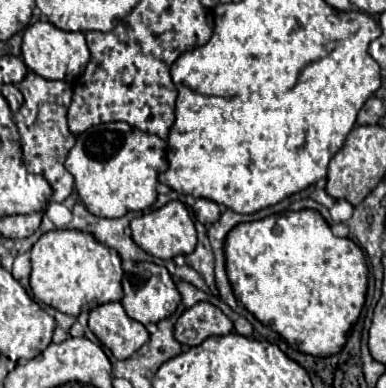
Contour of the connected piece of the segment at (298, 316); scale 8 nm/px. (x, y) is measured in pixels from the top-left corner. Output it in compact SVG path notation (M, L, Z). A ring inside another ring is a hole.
M302 209L302 211L290 211L286 215L270 215L264 219L256 219L256 221L248 221L242 225L236 225L234 229L230 229L230 233L226 235L226 245L224 245L224 253L226 253L226 271L228 271L228 279L230 285L234 289L234 295L238 297L238 301L256 317L260 319L260 323L264 323L266 327L270 327L272 331L276 331L278 335L282 335L294 349L314 355L314 357L328 357L338 353L346 339L348 333L352 329L358 318L360 317L362 307L366 301L366 293L368 287L368 263L366 257L362 253L362 249L352 241L352 239L340 239L330 231L330 225L324 221L324 217L318 211L312 209Z

